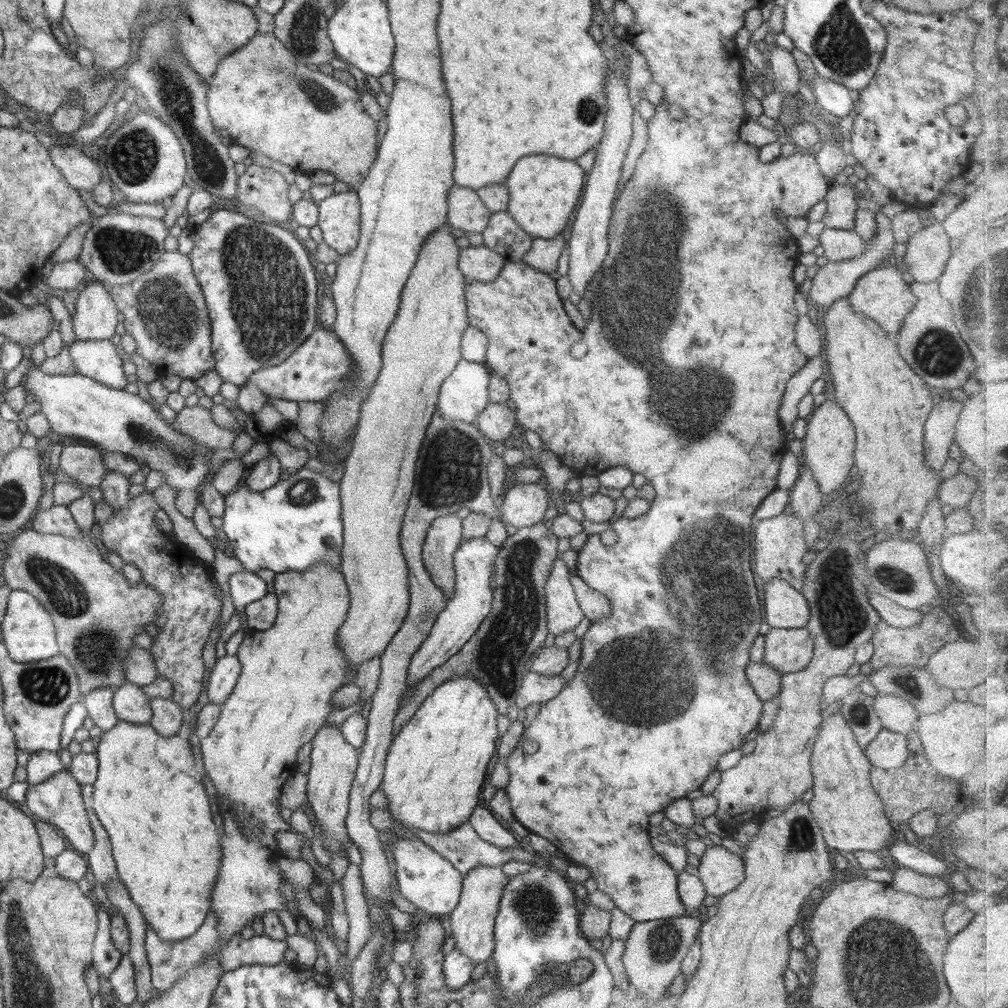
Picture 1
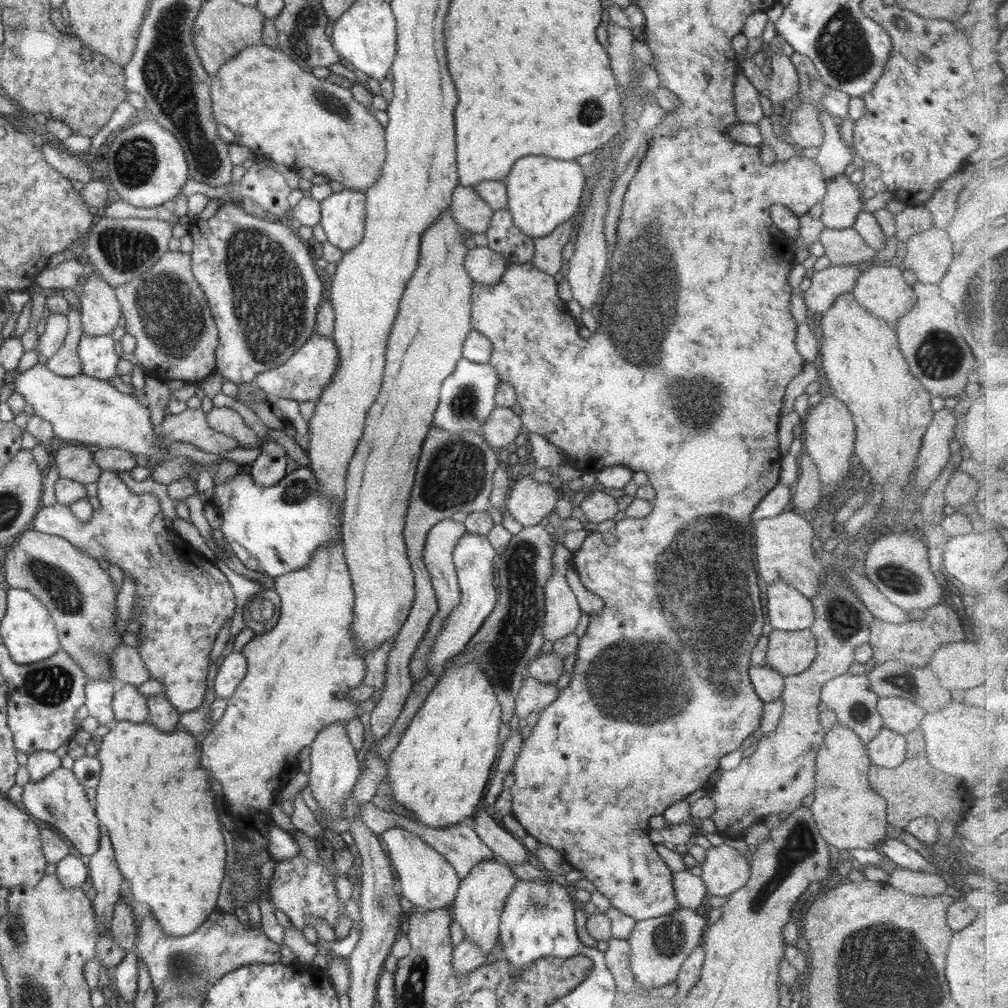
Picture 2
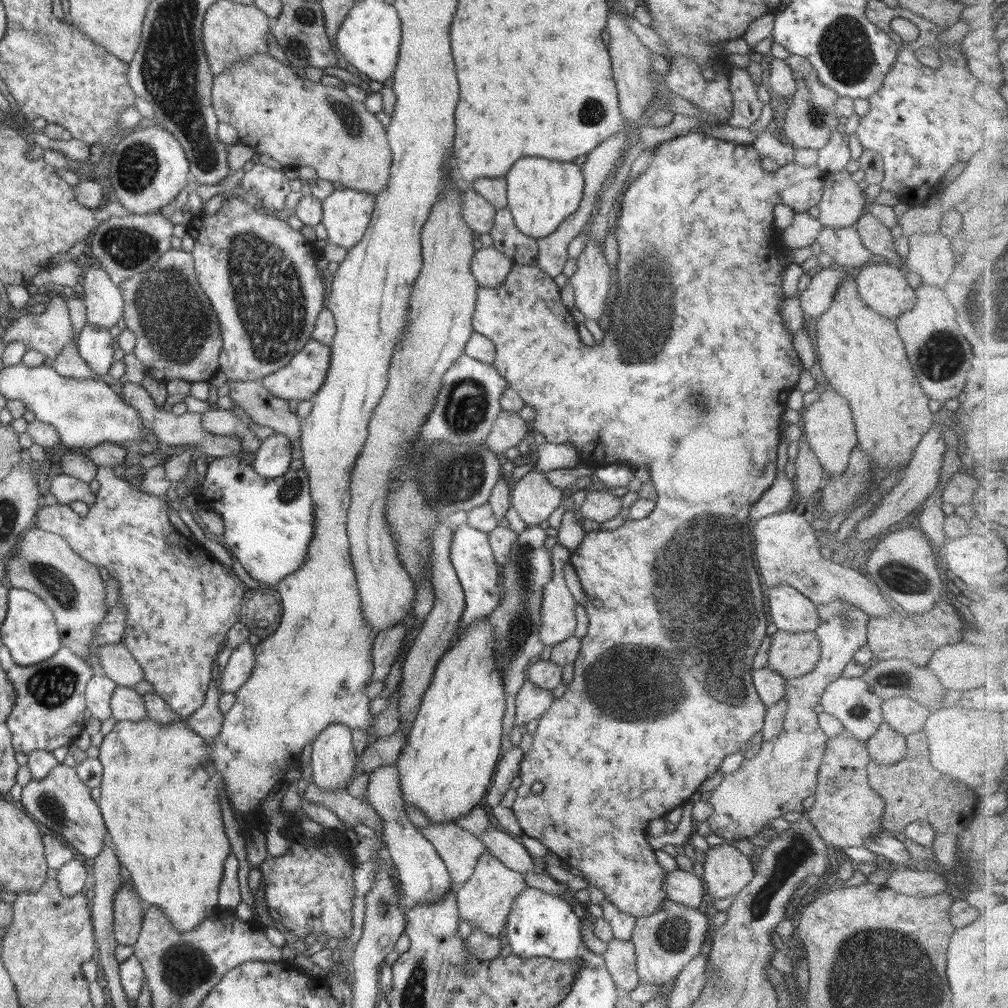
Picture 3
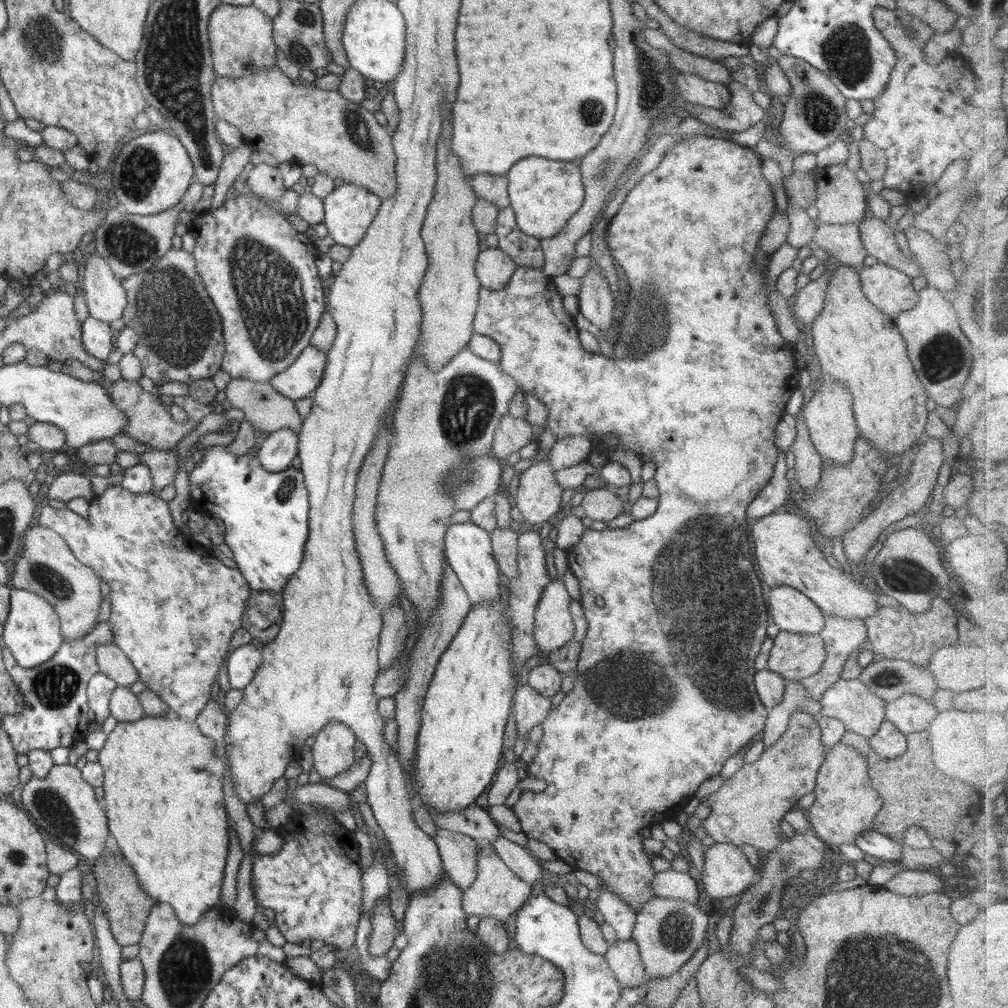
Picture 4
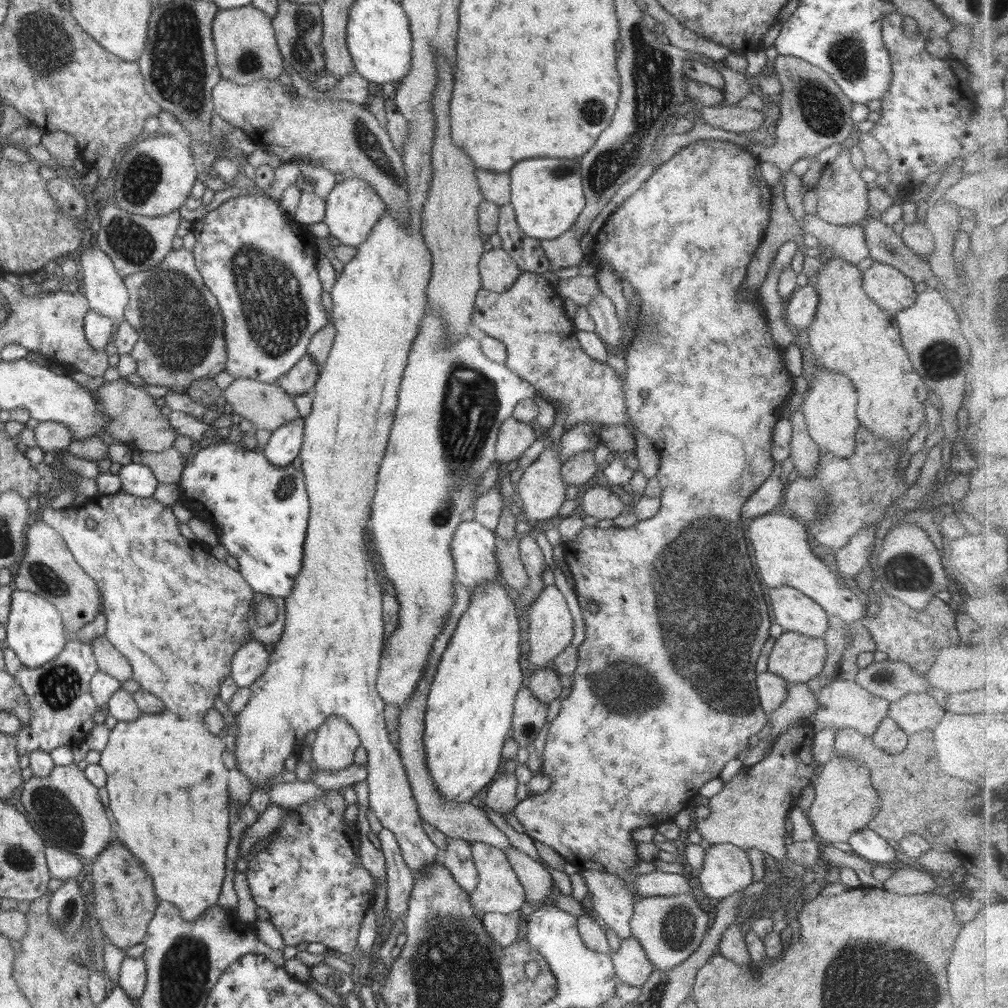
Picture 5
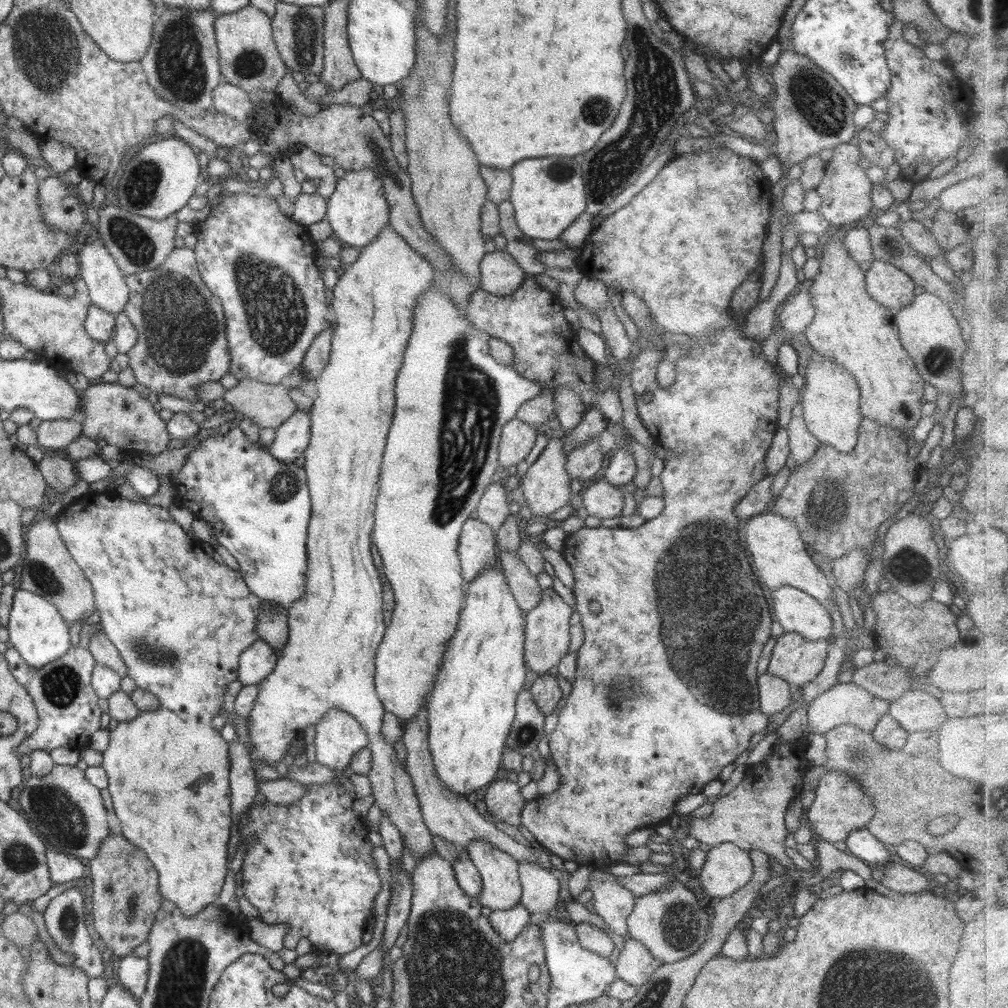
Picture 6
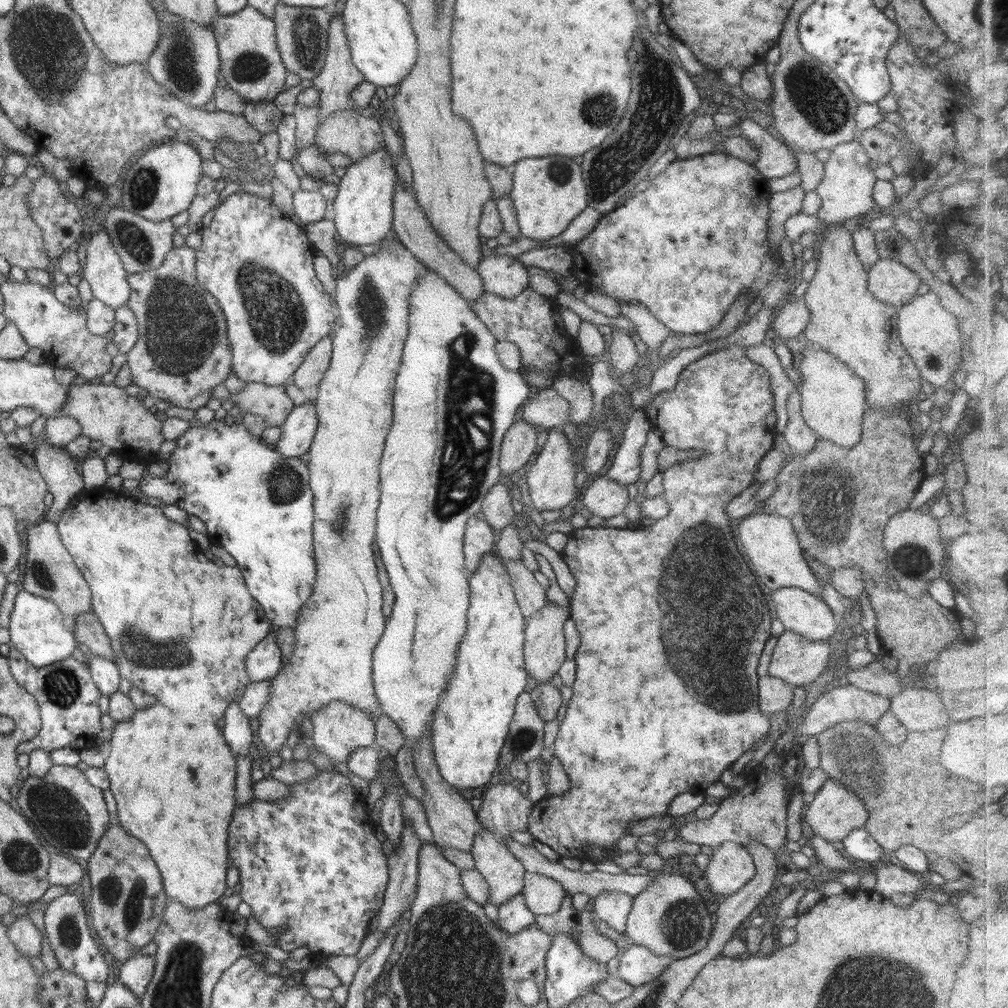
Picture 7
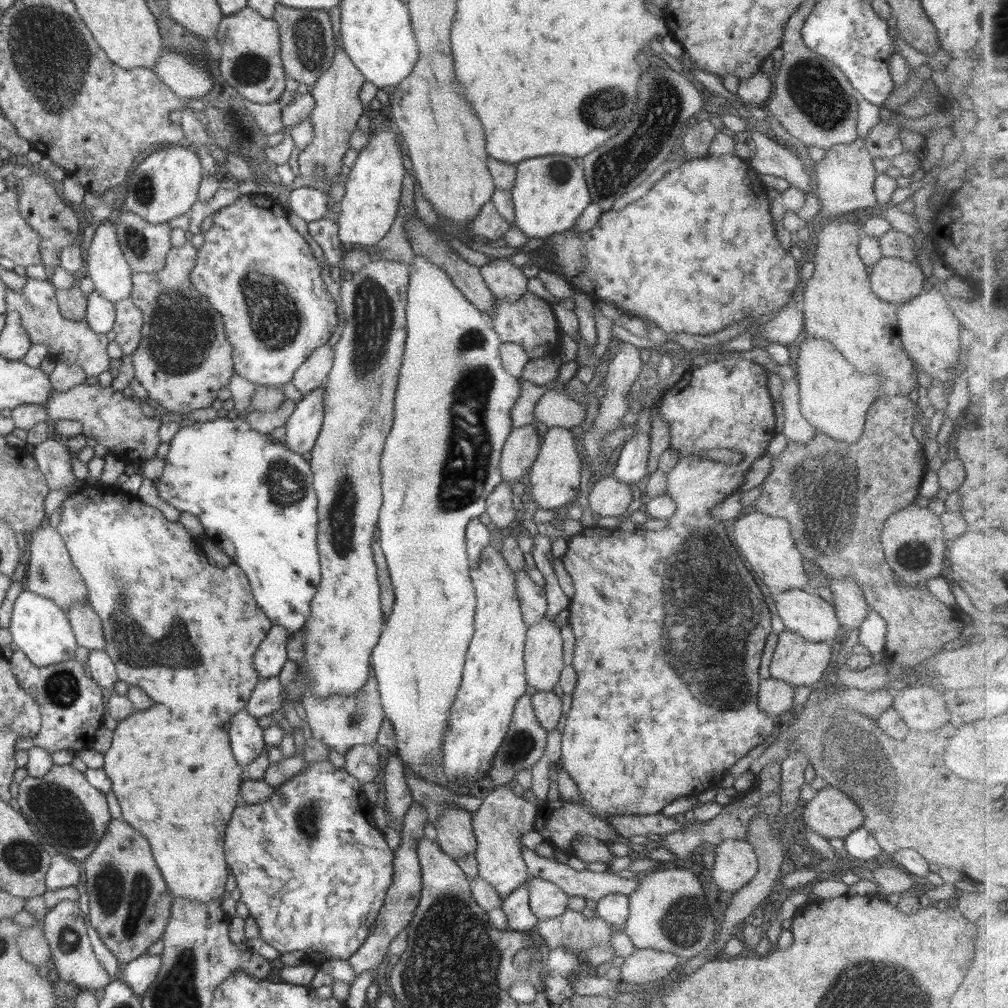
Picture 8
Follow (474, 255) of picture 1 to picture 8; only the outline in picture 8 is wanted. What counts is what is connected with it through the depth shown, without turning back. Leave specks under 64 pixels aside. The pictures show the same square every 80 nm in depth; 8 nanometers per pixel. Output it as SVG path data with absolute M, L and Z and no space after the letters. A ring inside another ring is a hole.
M507 258L492 259L479 269L495 298L515 303L527 291L528 278L522 272L522 267Z

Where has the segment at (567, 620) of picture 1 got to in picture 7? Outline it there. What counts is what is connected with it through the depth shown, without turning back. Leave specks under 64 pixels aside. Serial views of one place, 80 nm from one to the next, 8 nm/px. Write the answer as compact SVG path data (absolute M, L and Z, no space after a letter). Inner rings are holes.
M547 602L538 612L526 619L525 643L523 646L525 669L538 683L549 682L566 659L564 650L566 641L562 628L564 622L570 618L568 606L557 606L553 602Z

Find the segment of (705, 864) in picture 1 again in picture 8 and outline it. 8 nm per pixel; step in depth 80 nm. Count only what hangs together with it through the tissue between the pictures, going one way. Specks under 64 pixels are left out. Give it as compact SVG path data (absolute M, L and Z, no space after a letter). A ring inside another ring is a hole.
M728 839L723 840L713 850L715 863L712 869L712 878L721 891L734 892L746 886L758 870L758 861L753 846L745 840Z

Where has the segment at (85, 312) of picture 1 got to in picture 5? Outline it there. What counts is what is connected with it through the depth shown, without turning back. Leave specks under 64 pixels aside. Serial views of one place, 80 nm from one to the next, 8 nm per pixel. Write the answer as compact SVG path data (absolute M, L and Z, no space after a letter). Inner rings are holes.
M89 241L89 249L81 255L80 266L89 308L114 321L122 320L129 292L110 257Z

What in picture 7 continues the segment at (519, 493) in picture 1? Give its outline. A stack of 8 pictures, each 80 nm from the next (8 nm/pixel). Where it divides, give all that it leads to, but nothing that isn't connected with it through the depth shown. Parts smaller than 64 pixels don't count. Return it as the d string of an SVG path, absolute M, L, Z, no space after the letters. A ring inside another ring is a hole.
M552 429L548 433L548 440L534 460L532 468L527 472L526 482L530 490L531 505L538 512L546 510L563 510L577 499L575 456L568 445L569 439L559 430Z

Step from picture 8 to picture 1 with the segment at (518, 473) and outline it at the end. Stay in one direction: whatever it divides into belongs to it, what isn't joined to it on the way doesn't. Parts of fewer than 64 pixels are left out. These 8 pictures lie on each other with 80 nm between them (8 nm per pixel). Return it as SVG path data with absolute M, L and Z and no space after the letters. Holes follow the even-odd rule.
M489 402L484 412L478 415L476 433L481 434L490 442L503 443L512 435L517 417L506 403Z

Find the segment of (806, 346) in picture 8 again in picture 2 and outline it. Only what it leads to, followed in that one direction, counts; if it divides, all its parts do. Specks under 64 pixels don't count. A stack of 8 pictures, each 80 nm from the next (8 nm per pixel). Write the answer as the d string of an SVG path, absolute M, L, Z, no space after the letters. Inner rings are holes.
M824 396L816 406L808 410L807 415L802 419L802 425L803 450L814 462L825 490L834 489L835 486L847 480L850 472L850 458L855 452L855 424L852 413L834 396Z

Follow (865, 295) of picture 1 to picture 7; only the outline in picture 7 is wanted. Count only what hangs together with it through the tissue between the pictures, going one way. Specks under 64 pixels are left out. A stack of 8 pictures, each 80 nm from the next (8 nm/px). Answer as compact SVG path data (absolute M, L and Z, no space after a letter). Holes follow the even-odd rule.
M879 258L868 273L868 290L880 301L889 305L908 304L920 288L921 278L893 258Z

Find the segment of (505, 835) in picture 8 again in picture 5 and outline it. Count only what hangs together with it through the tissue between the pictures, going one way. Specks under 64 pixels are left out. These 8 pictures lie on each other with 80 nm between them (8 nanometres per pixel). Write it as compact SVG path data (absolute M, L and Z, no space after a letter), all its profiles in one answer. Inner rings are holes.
M502 769L501 776L487 787L485 804L492 810L508 817L509 820L513 820L514 809L519 803L519 800L516 798L518 785L516 775ZM483 842L471 843L471 855L479 876L476 888L469 893L473 909L482 912L508 914L522 910L525 890L504 851Z

